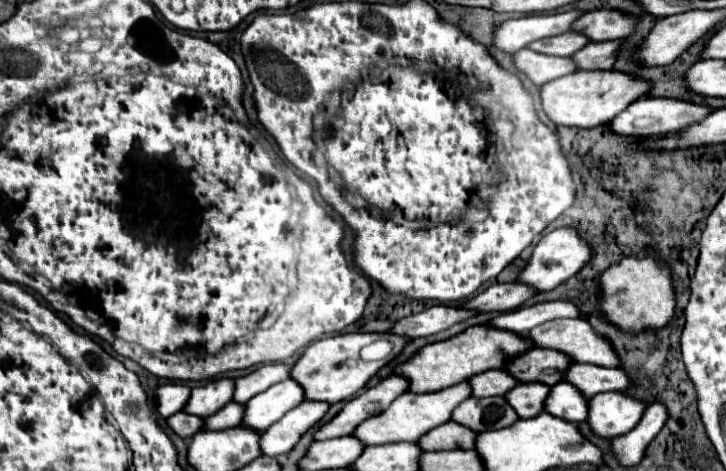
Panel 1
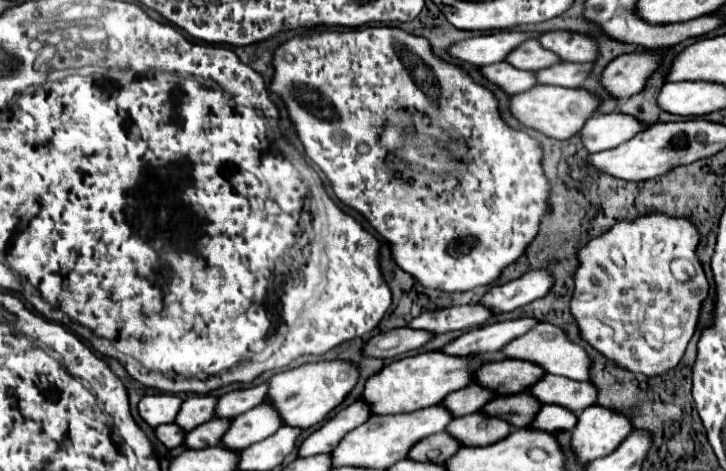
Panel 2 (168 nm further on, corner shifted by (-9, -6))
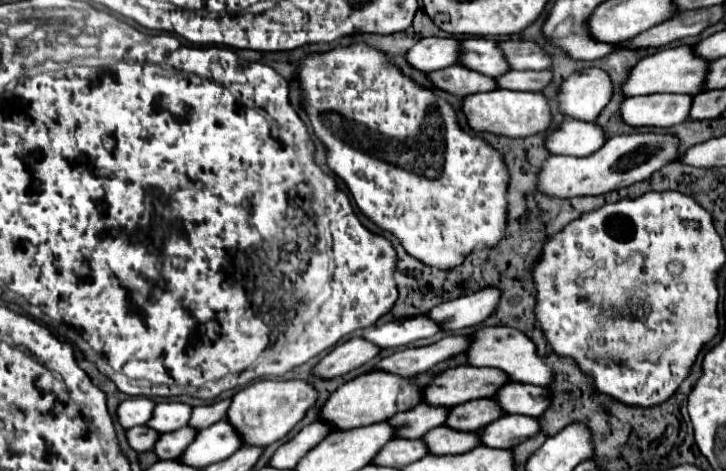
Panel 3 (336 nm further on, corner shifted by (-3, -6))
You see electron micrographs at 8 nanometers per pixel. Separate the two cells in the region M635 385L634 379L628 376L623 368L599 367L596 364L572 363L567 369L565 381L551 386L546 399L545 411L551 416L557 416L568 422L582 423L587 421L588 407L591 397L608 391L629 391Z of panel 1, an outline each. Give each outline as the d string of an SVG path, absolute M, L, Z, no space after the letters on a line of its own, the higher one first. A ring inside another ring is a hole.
M572 363L567 369L565 381L574 384L589 399L608 391L627 392L631 385L635 385L634 379L623 368L599 367L588 363Z
M568 381L551 386L546 399L545 411L568 422L582 423L587 421L590 399Z

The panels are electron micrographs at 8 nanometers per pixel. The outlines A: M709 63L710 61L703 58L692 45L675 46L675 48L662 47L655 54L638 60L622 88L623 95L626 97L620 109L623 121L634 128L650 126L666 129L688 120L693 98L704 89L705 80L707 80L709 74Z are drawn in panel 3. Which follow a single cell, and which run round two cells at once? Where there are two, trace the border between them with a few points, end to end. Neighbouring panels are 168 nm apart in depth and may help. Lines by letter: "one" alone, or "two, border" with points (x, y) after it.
A: two, border (626, 97), (656, 92), (683, 92), (689, 93), (693, 97)

